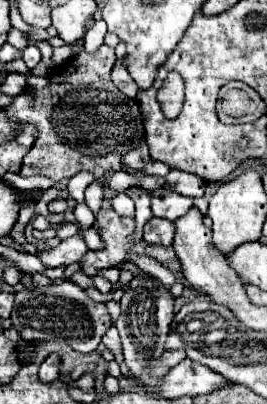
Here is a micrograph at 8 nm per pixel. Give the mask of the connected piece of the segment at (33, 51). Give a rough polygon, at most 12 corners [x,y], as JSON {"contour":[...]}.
{"contour":[[26,46],[22,58],[32,70],[40,64],[38,46]]}

